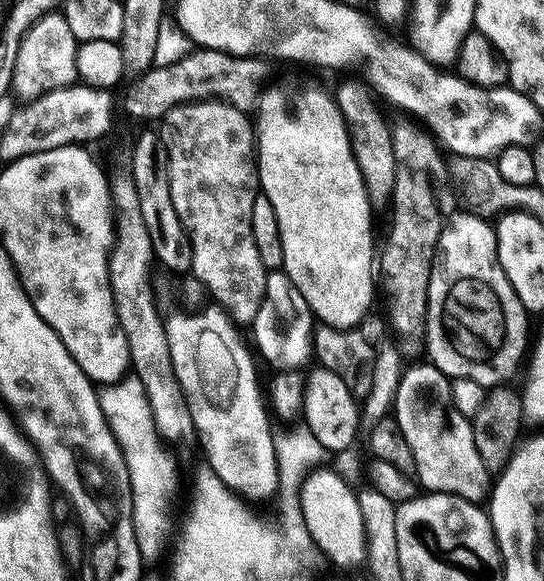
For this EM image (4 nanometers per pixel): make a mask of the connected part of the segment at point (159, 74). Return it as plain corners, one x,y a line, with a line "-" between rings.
191,49
181,61
173,61
173,65
164,67
152,66
151,70
142,72
139,79
123,95
123,107
135,119
162,120
169,109
182,103
197,103
205,99
221,99
224,103
231,103
239,111
250,112
253,107
253,91
251,95
251,63
247,57
236,57
220,51
206,49

